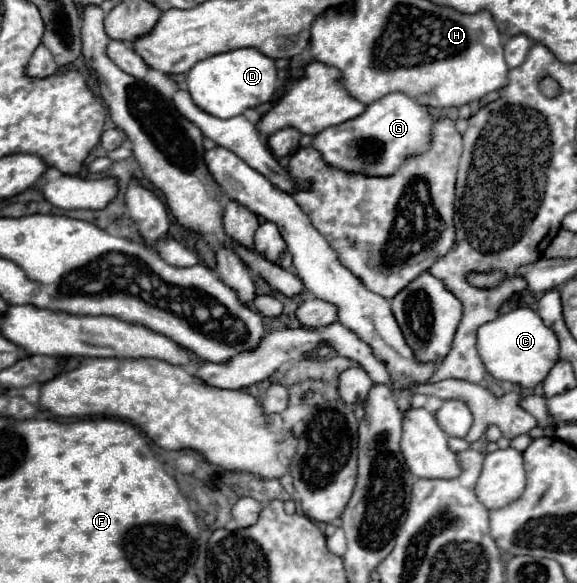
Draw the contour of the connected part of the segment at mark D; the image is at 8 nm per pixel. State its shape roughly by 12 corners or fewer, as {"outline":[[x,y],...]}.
{"outline":[[257,48],[187,72],[197,108],[233,118],[273,98],[275,62]]}

